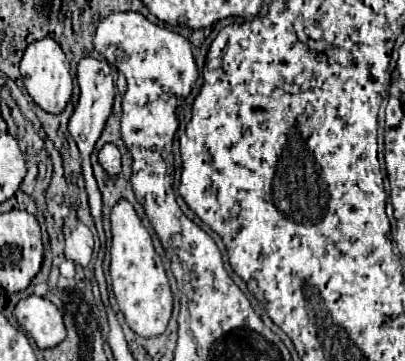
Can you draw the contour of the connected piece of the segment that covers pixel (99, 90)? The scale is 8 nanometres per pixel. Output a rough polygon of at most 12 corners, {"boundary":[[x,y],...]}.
{"boundary":[[106,61],[78,63],[80,101],[68,131],[82,155],[90,211],[102,231],[102,195],[90,155],[116,89]]}

